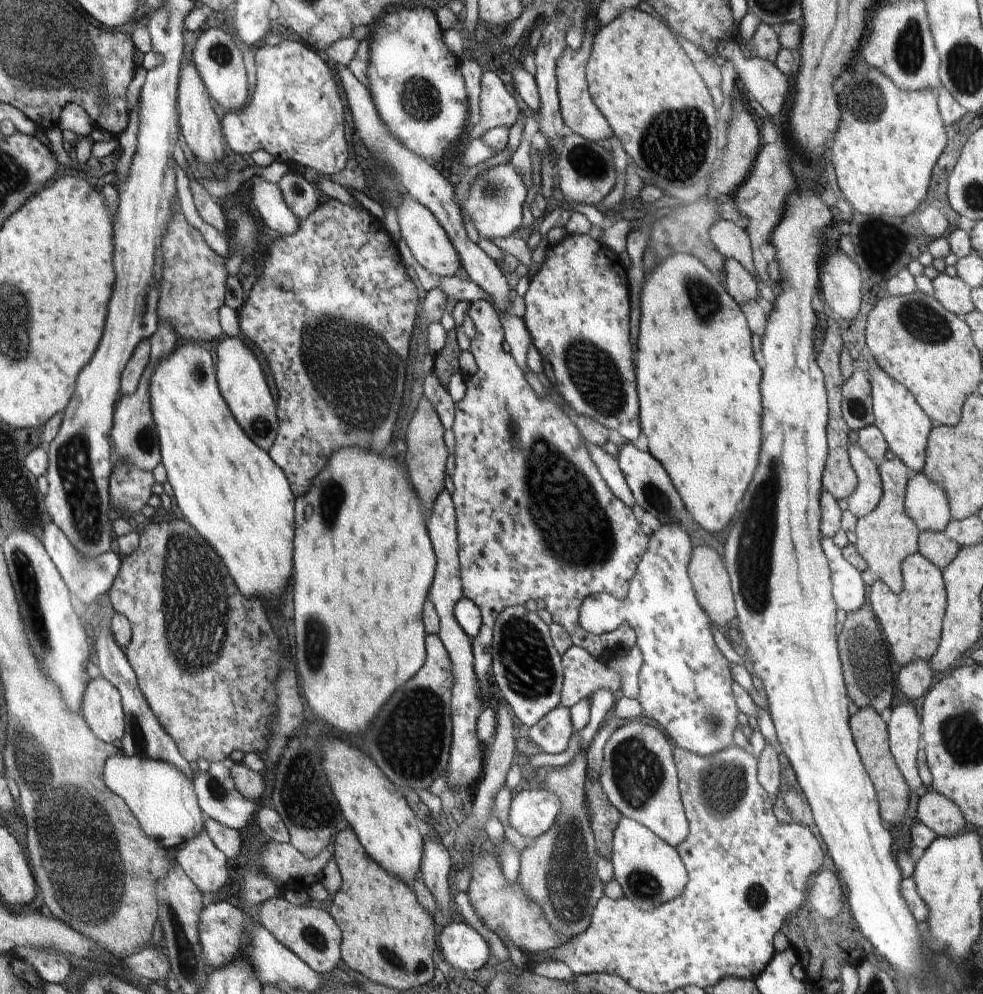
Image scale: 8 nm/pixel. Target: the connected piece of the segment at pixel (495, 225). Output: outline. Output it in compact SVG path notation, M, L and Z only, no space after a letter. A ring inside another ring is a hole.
M507 162L503 166L483 172L469 188L469 196L465 202L461 200L461 196L457 198L463 218L467 216L475 226L475 230L479 232L479 236L489 240L489 238L507 238L521 226L521 204L525 200L525 194L527 188L521 182L521 176L513 170L513 164Z

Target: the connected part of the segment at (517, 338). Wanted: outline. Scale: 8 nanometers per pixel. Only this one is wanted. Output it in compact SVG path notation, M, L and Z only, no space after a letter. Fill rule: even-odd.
M497 310L497 316L499 316L499 322L503 326L505 342L511 348L509 354L515 358L521 372L529 372L529 368L527 368L527 348L531 346L531 336L529 336L523 320L519 320L517 316L509 316L501 310Z

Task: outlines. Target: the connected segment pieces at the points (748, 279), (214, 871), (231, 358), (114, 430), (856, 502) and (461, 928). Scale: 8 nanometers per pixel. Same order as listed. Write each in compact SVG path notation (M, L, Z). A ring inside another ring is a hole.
M725 260L723 264L723 286L727 294L739 304L757 302L757 286L753 276L737 262L737 260Z
M205 828L189 842L171 850L171 856L199 892L219 892L227 888L227 858L207 836Z
M221 338L217 342L217 364L215 364L215 380L217 388L221 392L221 398L225 400L231 418L241 426L245 436L253 440L261 450L269 452L273 446L277 432L279 432L279 420L275 414L275 404L271 400L269 388L265 384L265 376L261 372L261 366L253 352L239 340L239 338Z
M167 322L157 324L157 332L149 338L151 344L151 354L149 354L149 364L143 370L137 390L133 394L121 396L115 412L113 412L113 426L111 426L111 440L113 440L113 454L111 454L111 466L115 464L129 464L135 466L143 472L151 472L159 462L161 462L161 452L159 452L159 442L157 442L157 428L155 420L151 414L151 400L149 400L149 380L155 370L155 364L161 362L163 358L169 358L169 354L175 350L177 336L173 328Z
M851 444L847 446L847 454L849 454L849 462L851 468L857 476L857 488L855 492L847 498L847 512L851 512L857 518L867 516L871 510L875 510L875 506L879 504L881 496L883 496L883 486L881 486L881 478L879 478L879 470L877 470L877 462L873 462L861 448L859 444Z
M465 922L445 924L439 934L441 958L459 972L475 972L489 964L489 950L483 938Z

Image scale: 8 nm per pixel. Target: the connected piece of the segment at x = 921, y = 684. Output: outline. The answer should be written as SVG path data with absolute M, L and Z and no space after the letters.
M913 662L903 666L895 678L897 690L903 694L903 700L913 704L913 700L925 696L931 684L931 676L933 670L929 668L929 662Z

